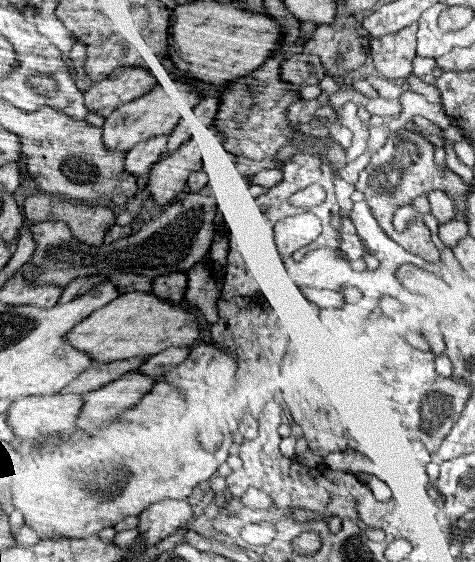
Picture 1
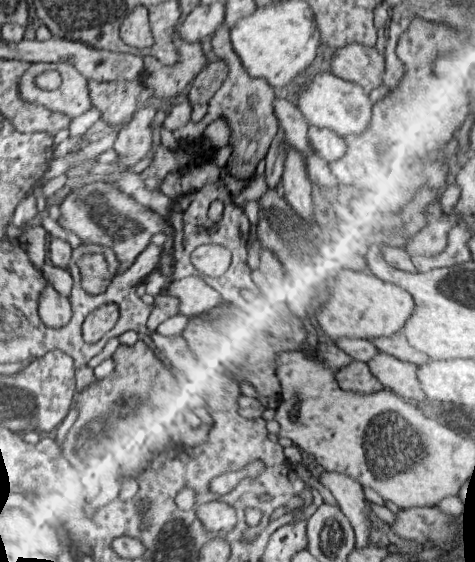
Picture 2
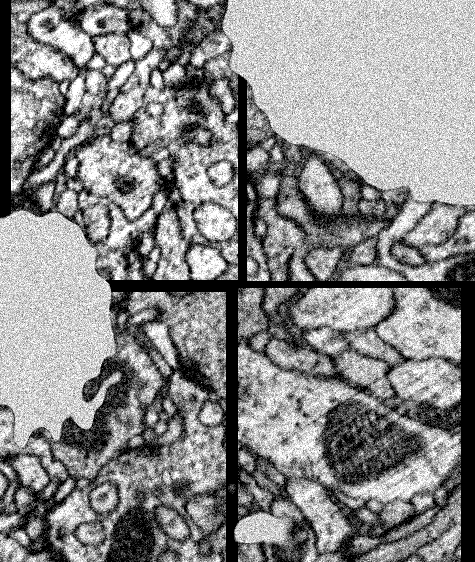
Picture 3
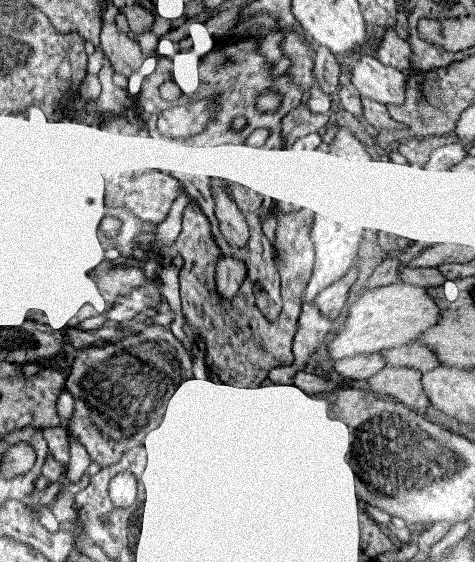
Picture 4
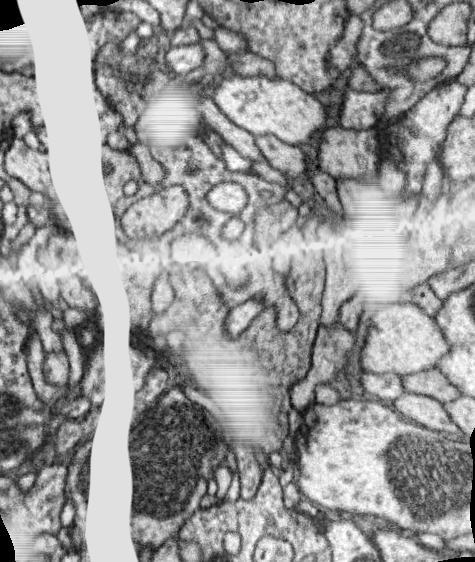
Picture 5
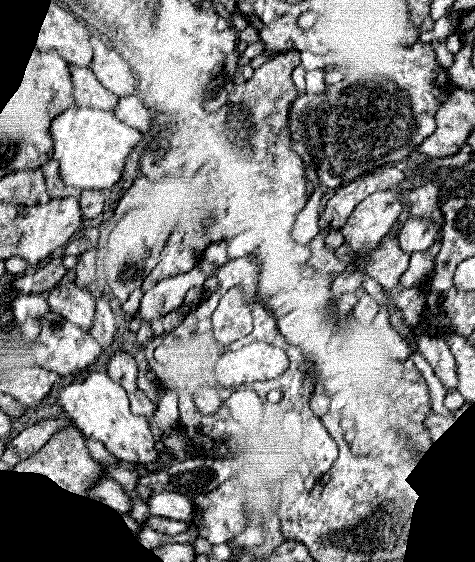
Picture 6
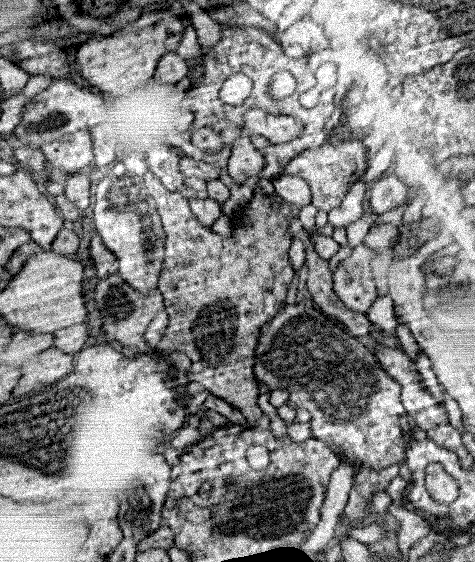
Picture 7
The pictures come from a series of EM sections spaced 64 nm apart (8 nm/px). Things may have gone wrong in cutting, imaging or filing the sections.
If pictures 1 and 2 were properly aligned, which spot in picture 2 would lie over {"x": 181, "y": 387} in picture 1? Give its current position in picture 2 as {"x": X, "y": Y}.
{"x": 342, "y": 372}

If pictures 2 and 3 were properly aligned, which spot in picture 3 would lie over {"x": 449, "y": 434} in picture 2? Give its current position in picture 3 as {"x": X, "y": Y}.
{"x": 419, "y": 429}

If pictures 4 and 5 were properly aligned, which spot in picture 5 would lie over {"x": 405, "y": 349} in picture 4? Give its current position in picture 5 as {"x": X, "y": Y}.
{"x": 414, "y": 376}

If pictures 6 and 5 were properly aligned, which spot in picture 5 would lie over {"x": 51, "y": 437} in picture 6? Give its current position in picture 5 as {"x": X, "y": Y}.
{"x": 320, "y": 68}

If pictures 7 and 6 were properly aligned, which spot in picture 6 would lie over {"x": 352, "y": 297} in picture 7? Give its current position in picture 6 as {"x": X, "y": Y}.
{"x": 373, "y": 201}

